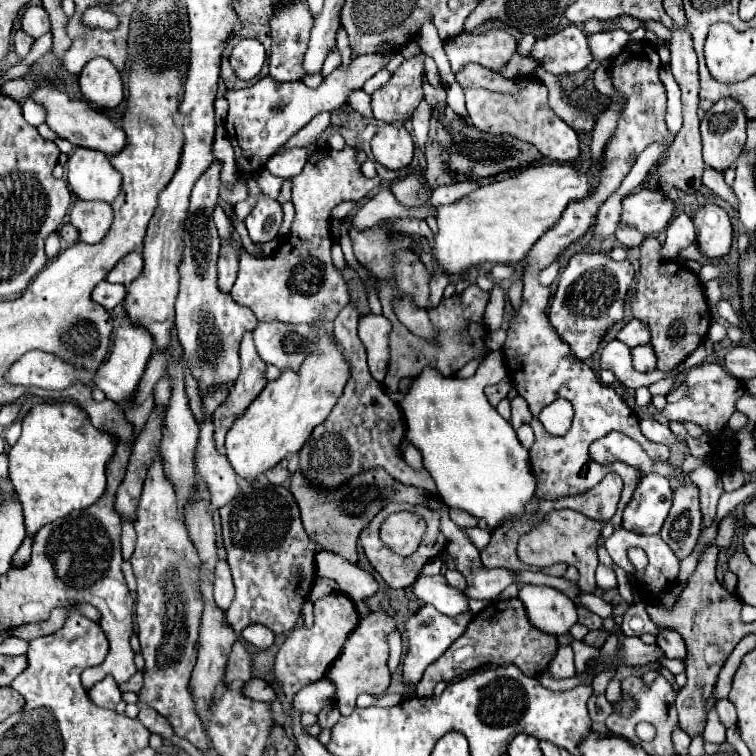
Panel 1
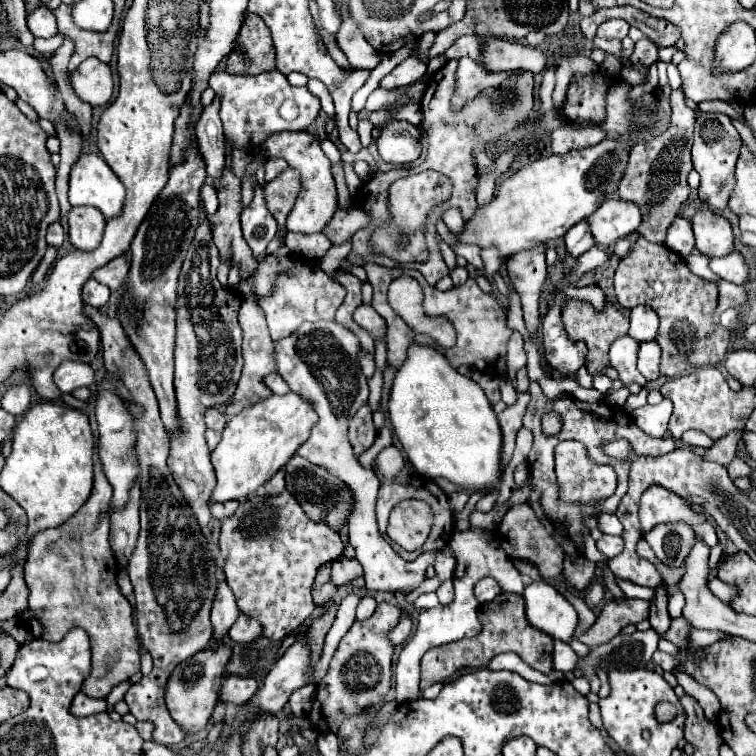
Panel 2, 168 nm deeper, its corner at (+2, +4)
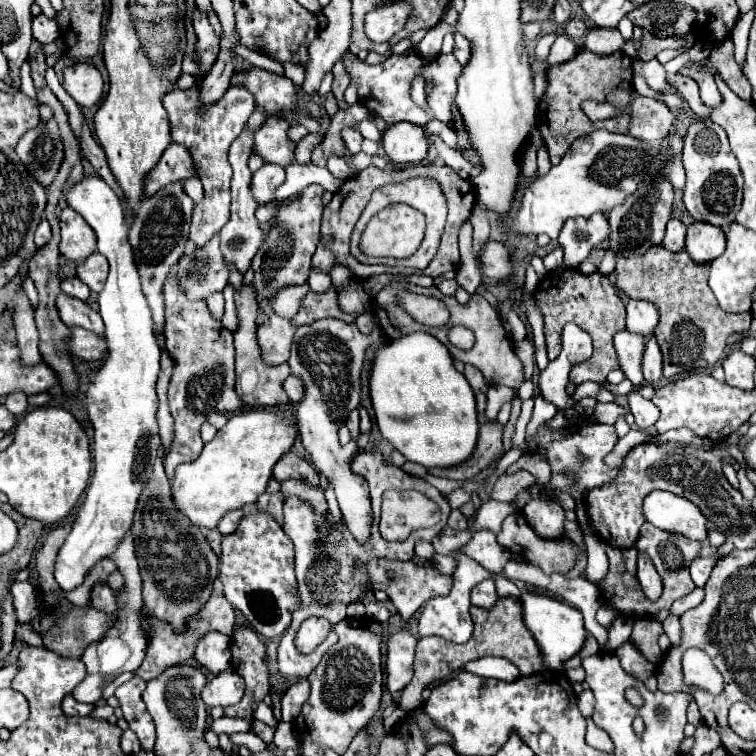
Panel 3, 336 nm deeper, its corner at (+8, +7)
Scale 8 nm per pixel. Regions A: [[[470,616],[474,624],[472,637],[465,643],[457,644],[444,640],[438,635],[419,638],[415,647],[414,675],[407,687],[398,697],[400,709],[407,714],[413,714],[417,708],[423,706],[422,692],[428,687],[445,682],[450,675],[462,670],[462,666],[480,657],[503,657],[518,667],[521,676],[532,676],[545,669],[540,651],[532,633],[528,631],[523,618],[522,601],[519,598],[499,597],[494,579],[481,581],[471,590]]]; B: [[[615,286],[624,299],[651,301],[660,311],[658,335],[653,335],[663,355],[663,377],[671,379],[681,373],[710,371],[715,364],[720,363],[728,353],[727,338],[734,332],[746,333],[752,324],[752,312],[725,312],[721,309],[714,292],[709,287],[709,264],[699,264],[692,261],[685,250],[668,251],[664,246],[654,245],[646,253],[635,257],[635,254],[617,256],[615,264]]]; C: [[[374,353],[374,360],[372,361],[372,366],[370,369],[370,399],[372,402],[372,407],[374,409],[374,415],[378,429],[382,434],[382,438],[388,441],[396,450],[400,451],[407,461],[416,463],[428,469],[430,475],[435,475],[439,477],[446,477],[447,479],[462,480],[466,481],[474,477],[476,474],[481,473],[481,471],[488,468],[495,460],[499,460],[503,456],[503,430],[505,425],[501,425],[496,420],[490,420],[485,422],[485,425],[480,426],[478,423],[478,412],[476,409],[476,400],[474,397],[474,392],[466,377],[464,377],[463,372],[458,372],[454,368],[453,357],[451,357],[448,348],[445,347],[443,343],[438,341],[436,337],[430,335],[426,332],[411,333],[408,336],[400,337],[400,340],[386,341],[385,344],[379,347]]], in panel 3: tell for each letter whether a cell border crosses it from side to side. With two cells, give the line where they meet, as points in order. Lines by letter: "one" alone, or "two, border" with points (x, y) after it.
A: two, border (501, 598), (490, 608), (472, 605)
B: one
C: two, border (480, 426), (475, 446), (462, 463), (452, 467), (431, 467), (428, 470)

